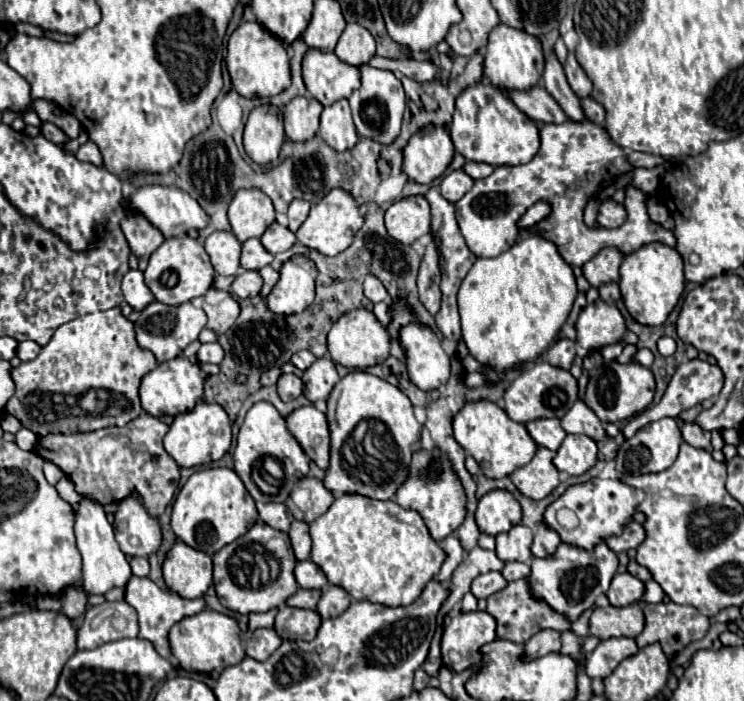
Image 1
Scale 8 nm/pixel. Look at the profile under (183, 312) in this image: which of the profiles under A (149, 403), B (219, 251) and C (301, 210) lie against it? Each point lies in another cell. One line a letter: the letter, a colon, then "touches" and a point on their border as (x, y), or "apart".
A: touches (170, 359)
B: apart
C: apart

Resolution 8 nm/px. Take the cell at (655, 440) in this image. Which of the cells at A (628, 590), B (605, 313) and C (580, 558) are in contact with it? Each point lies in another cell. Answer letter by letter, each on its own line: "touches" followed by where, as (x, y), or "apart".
A: apart
B: apart
C: apart

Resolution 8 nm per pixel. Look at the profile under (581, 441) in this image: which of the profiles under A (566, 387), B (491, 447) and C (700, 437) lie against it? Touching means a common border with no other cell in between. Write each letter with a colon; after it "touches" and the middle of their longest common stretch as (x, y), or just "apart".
A: apart
B: apart
C: apart

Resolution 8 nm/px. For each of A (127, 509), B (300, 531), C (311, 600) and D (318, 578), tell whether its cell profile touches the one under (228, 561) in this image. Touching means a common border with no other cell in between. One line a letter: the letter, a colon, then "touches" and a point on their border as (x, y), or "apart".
A: apart
B: touches (291, 547)
C: touches (292, 594)
D: touches (294, 575)

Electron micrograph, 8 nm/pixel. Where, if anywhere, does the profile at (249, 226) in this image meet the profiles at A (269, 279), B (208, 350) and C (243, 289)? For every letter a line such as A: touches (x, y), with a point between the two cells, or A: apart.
A: apart
B: apart
C: apart

